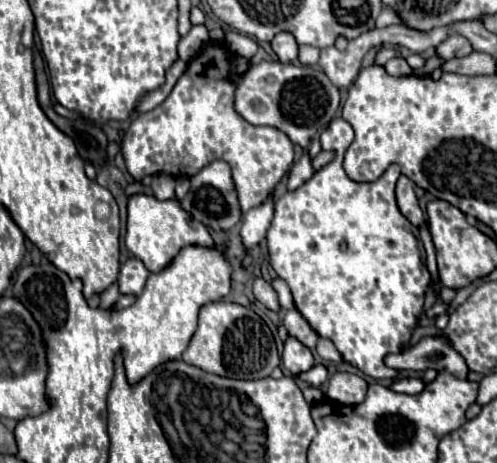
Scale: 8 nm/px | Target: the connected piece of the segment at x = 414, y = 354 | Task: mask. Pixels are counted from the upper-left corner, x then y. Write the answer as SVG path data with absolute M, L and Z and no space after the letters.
M422 338L416 346L406 352L386 356L386 366L394 370L446 370L458 378L466 378L468 368L464 358L442 338Z

